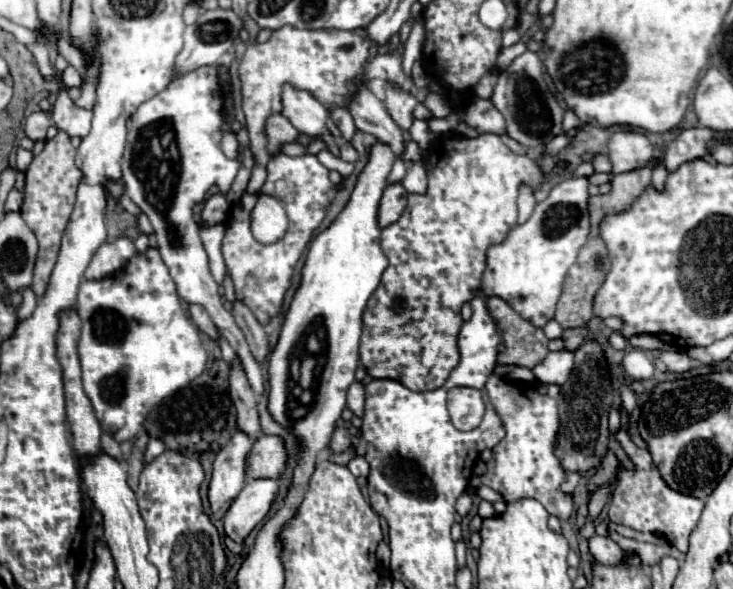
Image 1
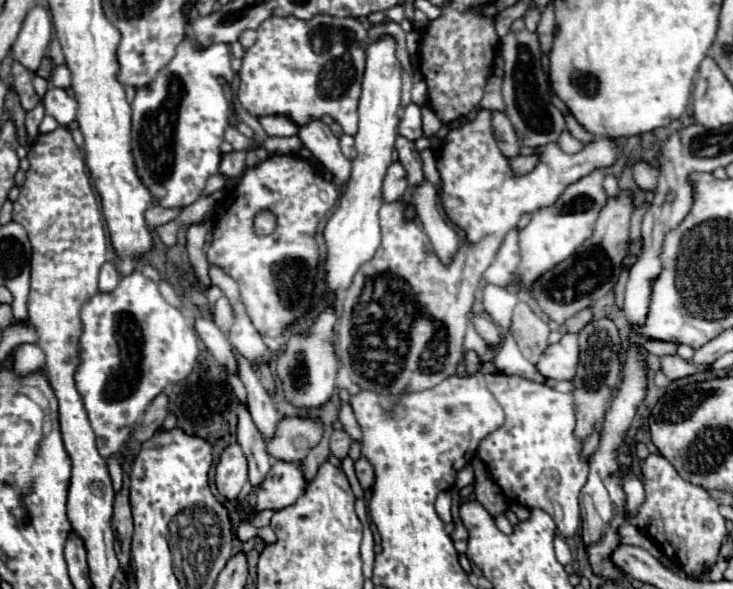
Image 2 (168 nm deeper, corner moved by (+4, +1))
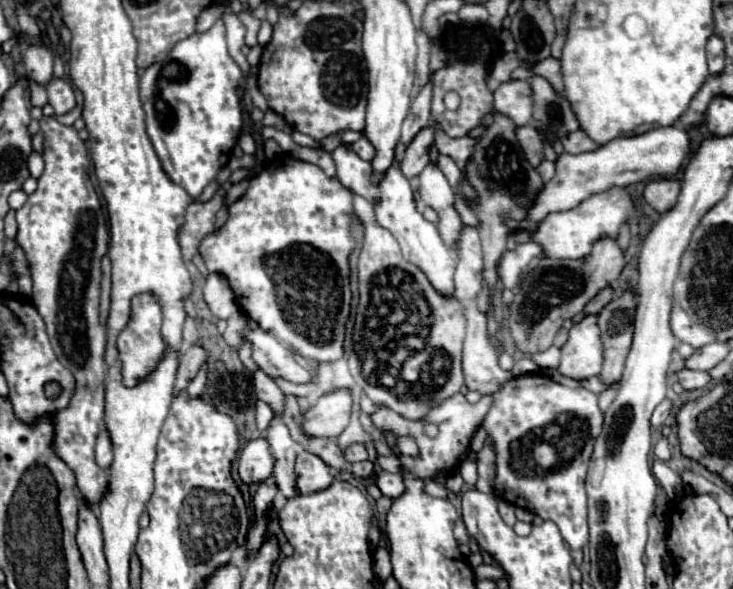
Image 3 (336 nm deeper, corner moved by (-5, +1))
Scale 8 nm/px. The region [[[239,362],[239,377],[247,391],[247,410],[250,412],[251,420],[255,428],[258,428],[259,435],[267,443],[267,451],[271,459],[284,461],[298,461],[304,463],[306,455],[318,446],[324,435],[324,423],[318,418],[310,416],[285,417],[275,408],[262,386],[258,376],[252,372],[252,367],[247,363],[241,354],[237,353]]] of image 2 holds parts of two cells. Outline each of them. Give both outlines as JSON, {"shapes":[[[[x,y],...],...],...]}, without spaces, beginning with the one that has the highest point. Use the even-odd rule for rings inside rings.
{"shapes":[[[[237,353],[239,362],[239,377],[247,391],[247,410],[250,412],[251,420],[264,442],[269,443],[274,439],[278,424],[283,420],[283,415],[275,408],[262,386],[258,376],[252,372],[252,367],[241,354]]],[[[310,416],[283,417],[274,439],[267,443],[271,459],[304,463],[306,455],[318,446],[324,435],[324,423]]]]}

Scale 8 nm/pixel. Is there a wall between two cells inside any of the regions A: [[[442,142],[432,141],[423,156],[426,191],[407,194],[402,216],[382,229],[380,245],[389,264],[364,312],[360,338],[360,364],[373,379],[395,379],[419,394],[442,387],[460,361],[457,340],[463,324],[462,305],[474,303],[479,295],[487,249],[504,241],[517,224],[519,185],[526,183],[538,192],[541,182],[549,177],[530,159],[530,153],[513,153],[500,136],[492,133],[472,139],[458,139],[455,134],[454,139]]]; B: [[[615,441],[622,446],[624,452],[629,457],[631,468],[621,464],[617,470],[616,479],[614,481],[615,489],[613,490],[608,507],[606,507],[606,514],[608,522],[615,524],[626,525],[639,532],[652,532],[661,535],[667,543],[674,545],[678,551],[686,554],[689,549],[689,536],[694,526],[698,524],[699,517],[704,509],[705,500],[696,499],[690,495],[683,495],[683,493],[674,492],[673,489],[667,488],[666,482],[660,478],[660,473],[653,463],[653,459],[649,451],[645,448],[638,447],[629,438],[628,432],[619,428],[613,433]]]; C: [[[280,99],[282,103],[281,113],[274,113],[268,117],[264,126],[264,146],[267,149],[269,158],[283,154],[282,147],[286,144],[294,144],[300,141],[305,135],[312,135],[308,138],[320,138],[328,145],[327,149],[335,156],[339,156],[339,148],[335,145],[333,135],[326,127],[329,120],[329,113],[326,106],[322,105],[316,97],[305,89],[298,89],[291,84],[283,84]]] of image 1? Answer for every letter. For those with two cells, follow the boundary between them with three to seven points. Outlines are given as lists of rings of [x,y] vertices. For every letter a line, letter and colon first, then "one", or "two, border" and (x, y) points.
A: one
B: one
C: two, border (280, 113), (291, 124), (302, 136)

